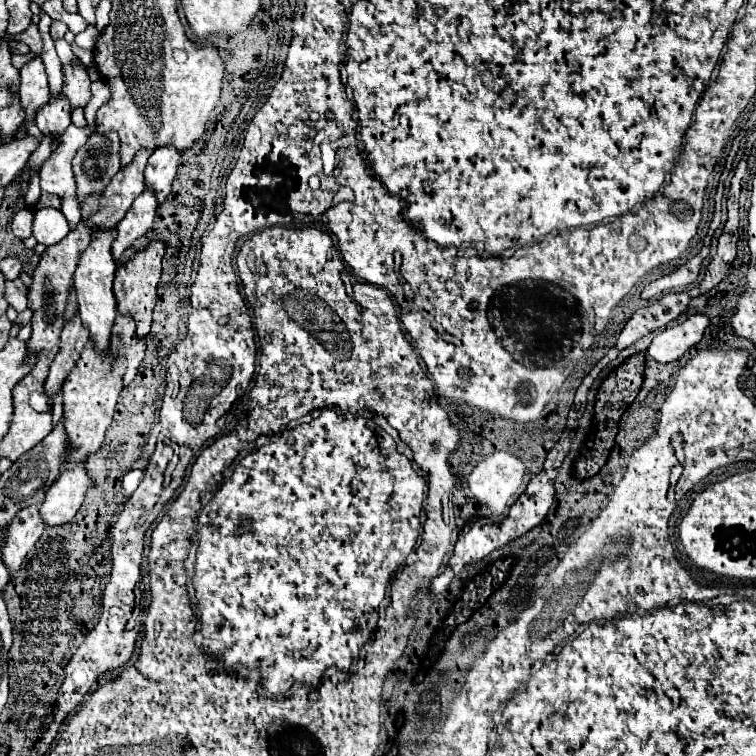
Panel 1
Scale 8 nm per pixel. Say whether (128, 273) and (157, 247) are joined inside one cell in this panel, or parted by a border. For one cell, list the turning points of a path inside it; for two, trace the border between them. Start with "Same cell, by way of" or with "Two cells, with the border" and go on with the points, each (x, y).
Same cell, by way of (141, 274)

